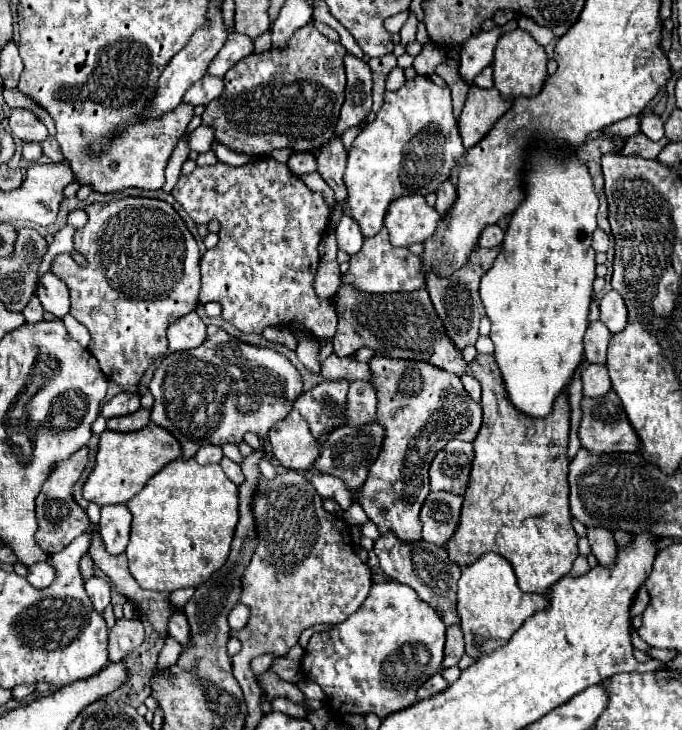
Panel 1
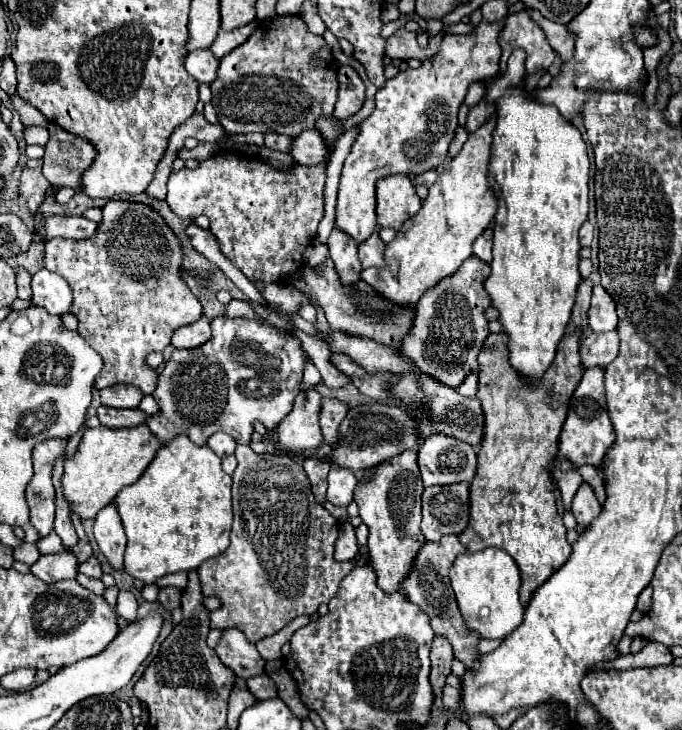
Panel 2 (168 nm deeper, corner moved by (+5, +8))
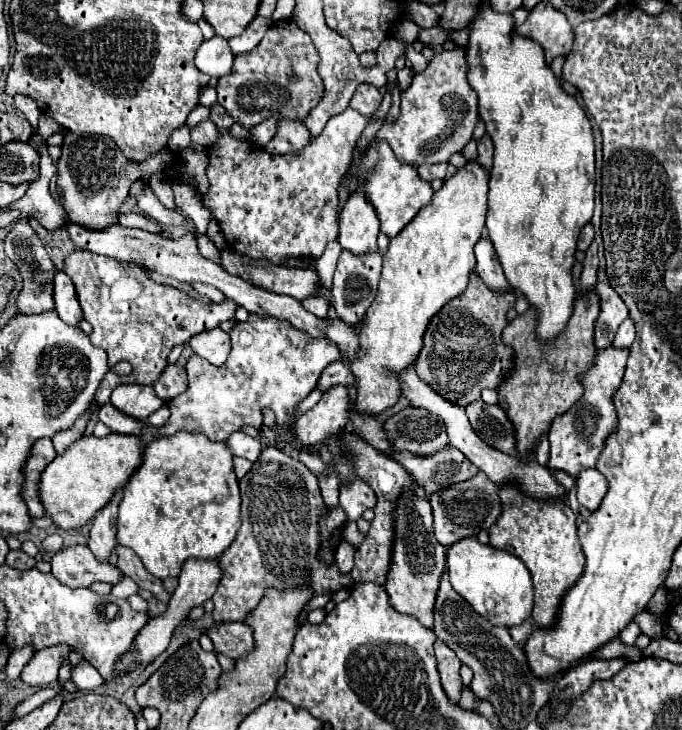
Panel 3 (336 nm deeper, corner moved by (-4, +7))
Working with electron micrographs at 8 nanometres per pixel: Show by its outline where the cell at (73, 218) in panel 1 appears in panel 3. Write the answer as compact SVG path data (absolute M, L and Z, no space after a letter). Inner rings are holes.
M119 213L117 223L127 225L127 227L145 229L145 231L151 231L151 233L159 233L159 231L161 231L155 221L149 221L149 219L147 219L145 215L141 215L141 213Z

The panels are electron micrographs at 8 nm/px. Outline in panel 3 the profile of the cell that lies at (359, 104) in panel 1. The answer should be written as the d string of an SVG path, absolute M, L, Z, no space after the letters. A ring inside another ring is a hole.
M361 83L357 87L357 91L353 93L353 99L351 99L349 107L355 109L355 111L359 111L365 117L371 117L377 111L379 103L381 103L379 89L373 87L373 85L369 85L369 83Z

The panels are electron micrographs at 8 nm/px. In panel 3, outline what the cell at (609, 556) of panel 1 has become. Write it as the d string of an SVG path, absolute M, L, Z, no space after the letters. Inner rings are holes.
M597 469L581 471L577 477L577 499L581 507L595 511L607 493L607 479Z

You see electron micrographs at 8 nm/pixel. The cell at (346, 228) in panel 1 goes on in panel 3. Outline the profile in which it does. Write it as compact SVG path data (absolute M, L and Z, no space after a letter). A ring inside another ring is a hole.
M351 251L341 253L335 275L333 275L333 289L331 289L333 309L341 321L349 325L357 325L363 319L367 307L373 303L377 295L379 275L381 275L381 255L379 253L363 253L363 255L355 255Z

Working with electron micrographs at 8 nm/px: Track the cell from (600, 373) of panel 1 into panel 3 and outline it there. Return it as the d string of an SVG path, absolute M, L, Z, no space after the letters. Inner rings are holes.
M627 319L627 321L623 321L619 325L619 331L617 331L615 339L613 339L613 347L615 349L629 349L633 341L635 341L635 327L633 327L631 319Z

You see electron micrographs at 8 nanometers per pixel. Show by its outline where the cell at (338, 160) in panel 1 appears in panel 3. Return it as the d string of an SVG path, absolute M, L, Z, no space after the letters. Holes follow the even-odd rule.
M277 123L277 135L271 143L267 143L263 149L273 155L285 155L285 153L299 153L303 147L307 147L313 141L311 133L303 123Z

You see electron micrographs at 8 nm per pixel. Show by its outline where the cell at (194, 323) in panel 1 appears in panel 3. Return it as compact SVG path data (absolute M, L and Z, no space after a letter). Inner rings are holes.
M215 327L211 331L203 331L189 339L189 347L195 355L207 359L211 365L223 365L229 357L229 335Z

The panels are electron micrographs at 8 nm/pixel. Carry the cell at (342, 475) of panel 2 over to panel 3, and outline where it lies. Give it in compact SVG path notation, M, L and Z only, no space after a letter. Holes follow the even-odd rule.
M355 479L353 483L347 483L345 487L341 485L339 507L345 511L347 521L357 521L365 509L375 507L375 493L365 481Z

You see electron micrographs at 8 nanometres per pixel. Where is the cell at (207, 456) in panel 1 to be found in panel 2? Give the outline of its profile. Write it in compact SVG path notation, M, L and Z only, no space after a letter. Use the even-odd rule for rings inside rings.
M218 432L218 434L212 434L212 436L208 438L208 446L212 446L212 450L214 450L220 458L224 458L224 456L234 454L234 450L236 450L236 440L230 438L228 434Z

